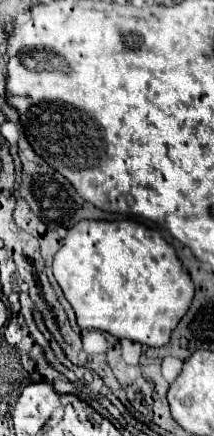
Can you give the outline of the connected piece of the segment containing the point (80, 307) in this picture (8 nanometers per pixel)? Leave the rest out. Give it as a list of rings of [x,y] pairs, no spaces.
[[[81,220],[69,228],[63,246],[53,258],[53,276],[59,282],[67,302],[75,310],[79,328],[109,332],[115,338],[127,338],[145,346],[163,346],[177,322],[183,318],[193,300],[193,282],[183,270],[173,246],[169,246],[157,230],[133,220]]]

